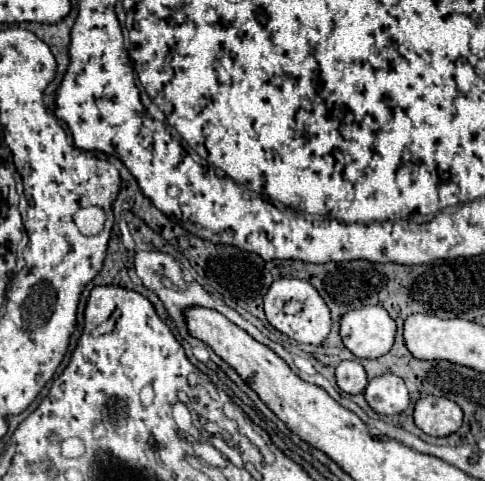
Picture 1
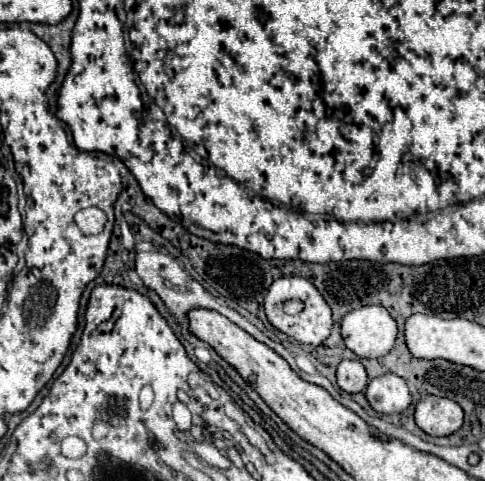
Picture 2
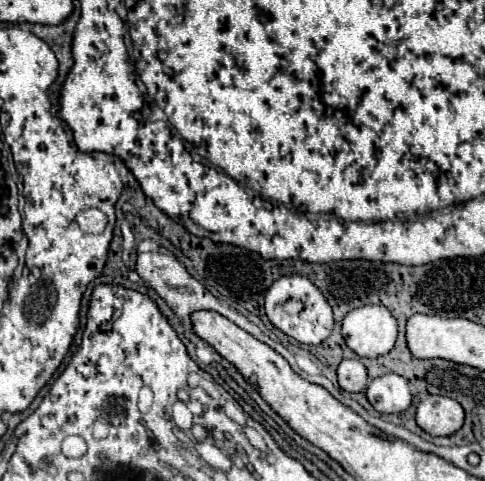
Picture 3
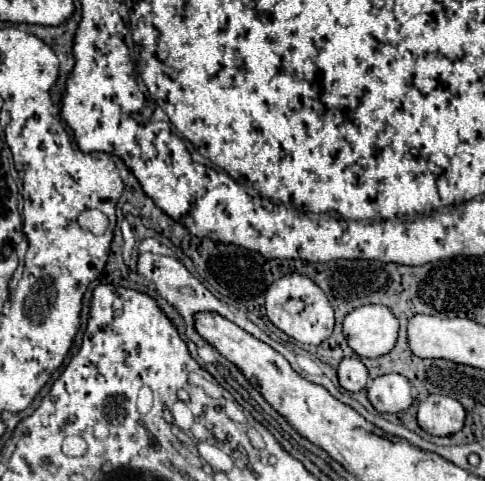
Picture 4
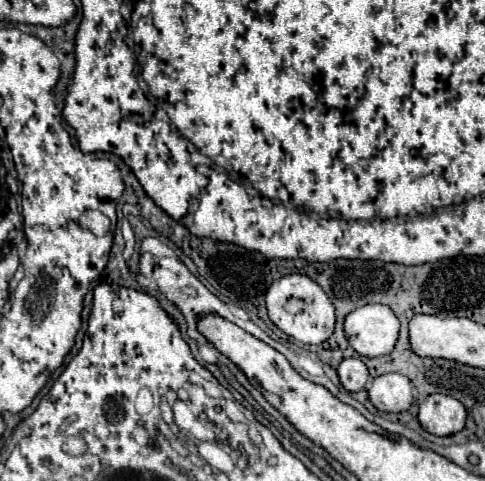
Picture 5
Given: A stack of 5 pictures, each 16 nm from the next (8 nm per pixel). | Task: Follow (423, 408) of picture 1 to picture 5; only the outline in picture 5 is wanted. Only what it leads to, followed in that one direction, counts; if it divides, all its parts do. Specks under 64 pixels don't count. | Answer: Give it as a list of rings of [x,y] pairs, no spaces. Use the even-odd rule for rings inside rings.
[[[432,394],[420,404],[420,426],[436,436],[452,436],[466,424],[466,406],[446,394]]]

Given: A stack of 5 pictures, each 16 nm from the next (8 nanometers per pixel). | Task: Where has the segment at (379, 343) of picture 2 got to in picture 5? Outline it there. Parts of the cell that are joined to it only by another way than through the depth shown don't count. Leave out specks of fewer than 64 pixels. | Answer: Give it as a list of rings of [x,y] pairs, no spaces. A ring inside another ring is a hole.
[[[366,304],[346,316],[344,332],[360,356],[376,358],[392,352],[400,332],[400,320],[384,304]]]

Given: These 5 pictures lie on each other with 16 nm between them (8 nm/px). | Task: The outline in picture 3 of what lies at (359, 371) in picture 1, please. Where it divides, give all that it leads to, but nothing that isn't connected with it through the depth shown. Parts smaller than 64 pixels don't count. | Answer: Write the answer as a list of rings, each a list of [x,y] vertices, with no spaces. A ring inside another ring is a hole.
[[[352,358],[352,360],[342,360],[338,366],[338,384],[346,390],[346,392],[362,392],[366,388],[366,380],[368,380],[368,372],[366,366]]]

